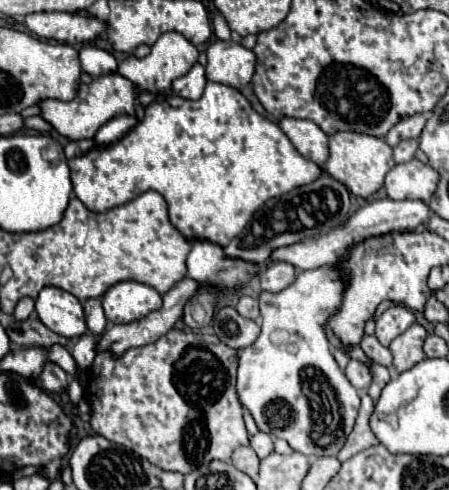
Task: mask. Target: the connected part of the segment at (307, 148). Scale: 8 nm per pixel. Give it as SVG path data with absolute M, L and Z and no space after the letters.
M281 117L279 127L283 133L291 139L295 149L303 155L315 161L317 165L325 165L327 161L327 135L307 119L293 119L293 117Z

